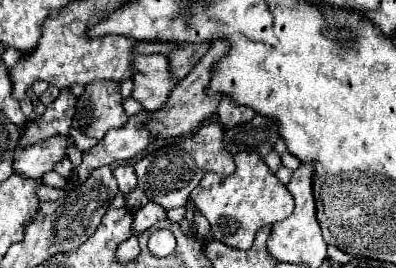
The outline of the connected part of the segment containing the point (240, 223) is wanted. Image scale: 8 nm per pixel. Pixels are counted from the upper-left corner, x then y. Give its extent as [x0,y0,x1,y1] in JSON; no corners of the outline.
[191,153,293,249]

